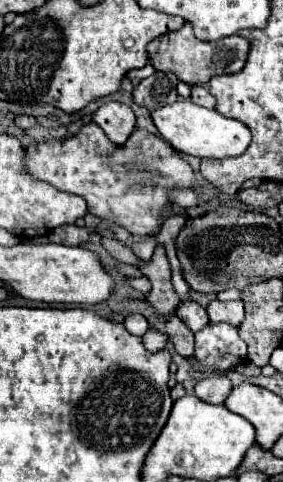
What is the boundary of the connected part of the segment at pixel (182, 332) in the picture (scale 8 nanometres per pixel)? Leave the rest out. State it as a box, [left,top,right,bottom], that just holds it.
[165,316,193,358]

